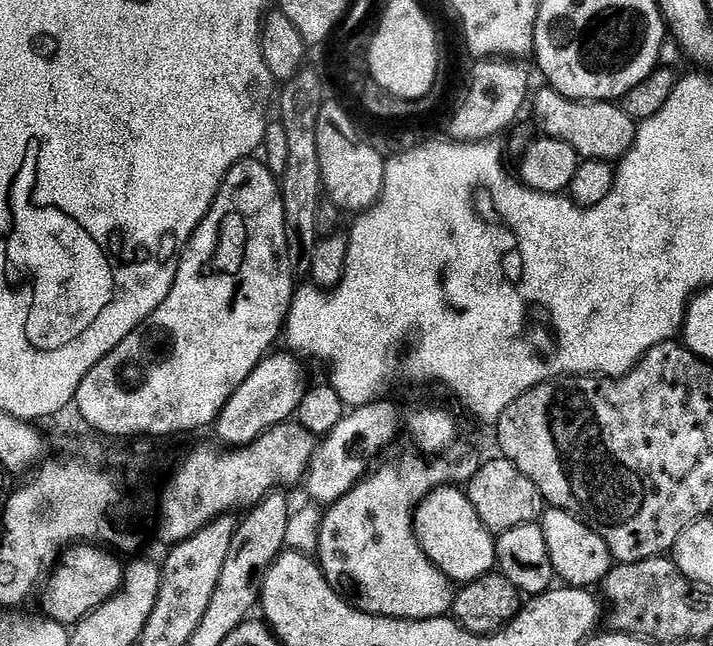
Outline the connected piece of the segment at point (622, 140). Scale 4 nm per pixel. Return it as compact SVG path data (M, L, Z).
M547 86L541 88L537 96L535 93L534 104L536 100L536 116L544 127L545 137L566 142L574 149L576 155L584 160L616 162L632 148L638 124L624 113L619 103L568 100L553 88Z

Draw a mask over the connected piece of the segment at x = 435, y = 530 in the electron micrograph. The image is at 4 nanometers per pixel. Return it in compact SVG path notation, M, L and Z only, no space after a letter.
M439 486L416 505L412 529L430 562L457 585L472 584L497 567L496 536L478 518L467 491Z

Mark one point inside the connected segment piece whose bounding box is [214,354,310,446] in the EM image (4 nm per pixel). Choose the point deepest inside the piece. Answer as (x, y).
(271, 396)

